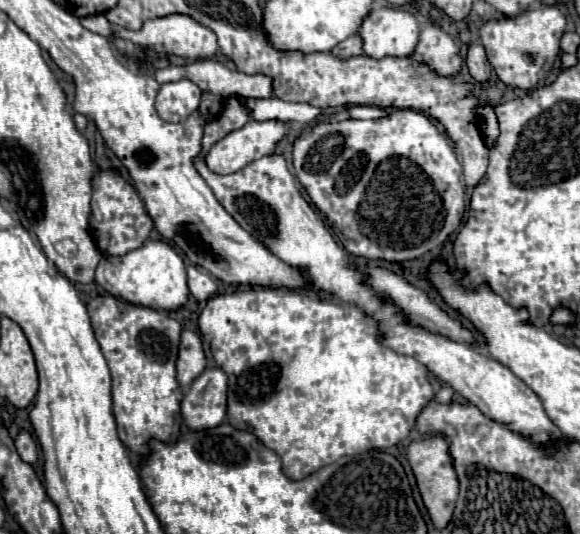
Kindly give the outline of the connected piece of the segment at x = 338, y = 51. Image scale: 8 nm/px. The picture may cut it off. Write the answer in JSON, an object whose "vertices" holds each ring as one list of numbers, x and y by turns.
{"vertices":[[354,34,354,36,346,38,344,42,340,42,332,52,336,56,358,56,358,54,362,54,362,38]]}

